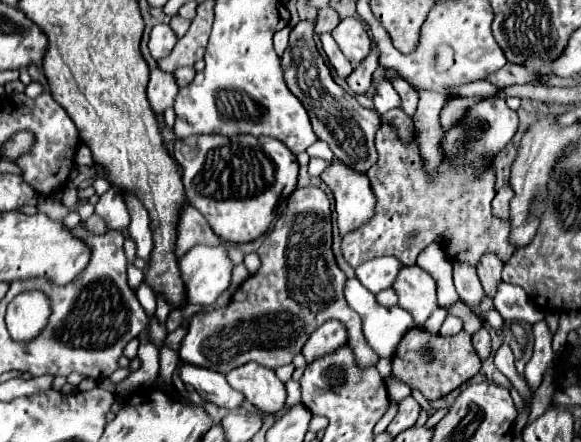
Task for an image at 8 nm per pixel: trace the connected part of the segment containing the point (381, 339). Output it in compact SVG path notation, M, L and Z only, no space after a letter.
M327 188L325 190L328 197L331 201L331 212L333 219L333 253L335 259L337 260L337 264L339 264L339 268L345 272L347 276L347 284L344 286L344 296L347 296L351 290L355 292L351 292L349 294L349 298L347 298L347 302L349 302L349 306L361 316L361 320L363 320L363 336L365 336L365 340L367 340L367 344L381 356L381 358L393 358L393 354L395 354L395 348L397 348L397 344L399 344L399 340L407 334L407 330L411 330L411 328L415 328L415 320L411 318L411 314L409 314L409 310L405 310L405 308L401 308L401 306L393 306L393 308L385 308L385 306L381 306L381 304L377 304L377 300L375 300L375 296L369 292L369 290L365 290L363 286L361 286L361 282L357 280L357 276L355 274L355 269L348 265L344 260L341 254L341 240L342 238L339 235L339 229L336 224L336 212L334 209L334 198L330 193L330 190Z

